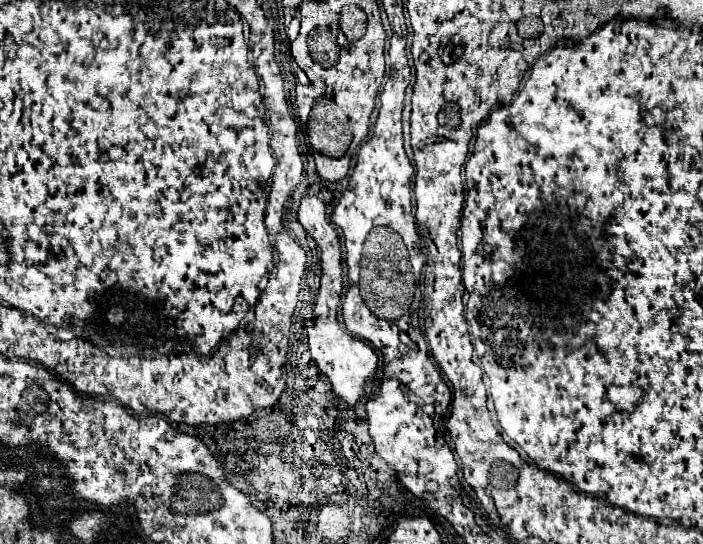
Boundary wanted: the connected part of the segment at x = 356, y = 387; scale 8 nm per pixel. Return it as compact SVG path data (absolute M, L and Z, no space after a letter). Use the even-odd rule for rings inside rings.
M322 320L316 326L310 326L308 344L312 358L318 362L318 368L330 378L338 398L342 398L342 402L346 402L348 406L356 406L364 384L372 380L378 366L378 356L374 354L374 350L366 342L348 336L338 322L336 326L326 326L326 320Z

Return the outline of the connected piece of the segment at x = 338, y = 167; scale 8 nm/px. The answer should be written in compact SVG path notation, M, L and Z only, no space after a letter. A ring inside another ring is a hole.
M312 150L312 154L314 154L314 160L316 160L316 172L320 174L320 178L324 178L328 182L336 182L336 180L346 176L348 166L350 166L350 152L346 152L340 158L320 154L318 150Z

